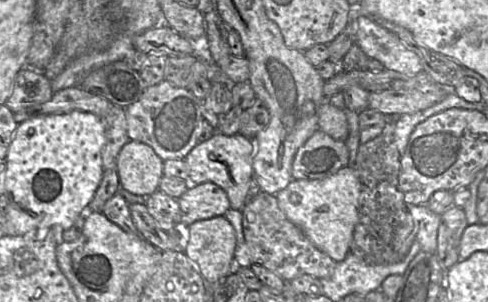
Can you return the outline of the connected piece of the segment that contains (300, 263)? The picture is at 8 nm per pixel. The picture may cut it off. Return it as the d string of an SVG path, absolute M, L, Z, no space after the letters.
M266 192L260 194L242 209L242 224L249 258L252 264L261 265L284 281L303 275L326 279L334 273L336 262L317 249L306 235L293 224L279 208L277 196Z

